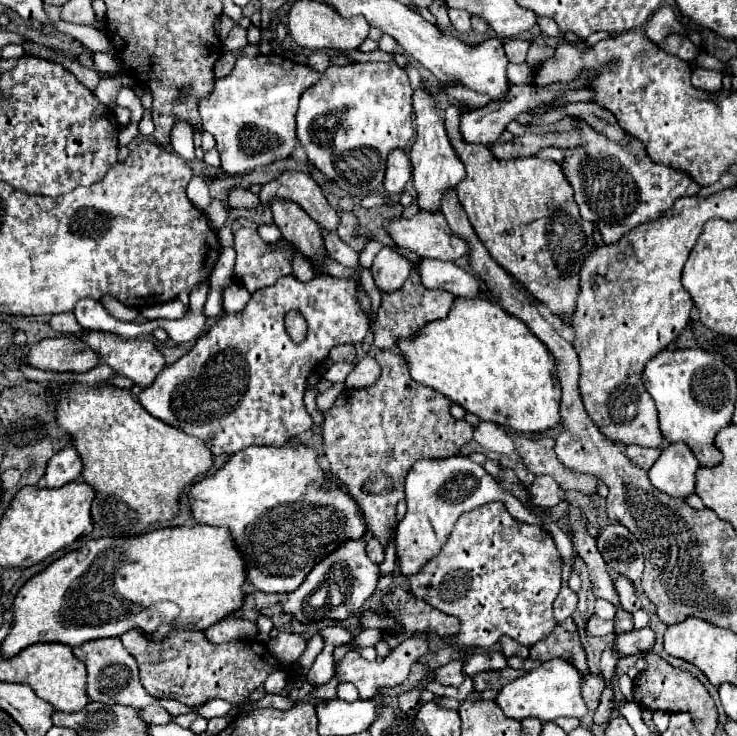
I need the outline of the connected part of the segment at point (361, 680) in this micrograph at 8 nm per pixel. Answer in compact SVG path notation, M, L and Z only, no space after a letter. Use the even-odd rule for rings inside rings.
M409 638L401 642L383 662L367 662L363 660L355 650L347 652L345 658L335 666L339 682L353 682L359 690L359 698L373 698L379 690L379 686L399 686L407 680L411 664L415 664L423 654L427 652L427 640L425 638Z

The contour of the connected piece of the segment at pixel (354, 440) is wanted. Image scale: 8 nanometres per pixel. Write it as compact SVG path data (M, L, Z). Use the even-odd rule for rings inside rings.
M381 350L377 352L377 362L381 364L381 376L375 384L367 388L345 388L341 396L335 400L333 408L323 414L323 450L329 462L329 470L333 476L343 482L343 486L353 494L353 498L359 502L369 532L383 544L383 548L389 546L393 540L393 532L397 526L397 504L405 498L405 476L409 468L423 458L449 458L453 454L459 454L461 446L469 444L473 440L473 426L465 420L455 420L449 412L451 400L445 398L441 392L417 384L407 368L407 362L399 352ZM375 474L387 474L391 482L367 482Z

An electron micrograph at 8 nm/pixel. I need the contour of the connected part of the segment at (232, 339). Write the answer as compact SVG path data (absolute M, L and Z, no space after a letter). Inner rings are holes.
M285 276L285 278L277 280L275 286L257 290L257 292L251 296L247 308L245 308L241 314L225 314L225 316L217 318L217 322L211 326L211 330L207 330L207 332L195 342L195 346L193 346L185 356L181 356L177 362L165 366L165 368L159 372L157 380L155 380L151 386L147 386L147 388L137 396L137 400L139 400L139 404L141 404L151 416L155 416L155 418L159 418L159 420L163 420L163 422L167 422L167 424L171 424L171 426L175 426L175 428L181 428L183 432L187 432L187 434L191 434L191 436L197 436L197 438L205 440L205 444L211 448L211 452L213 452L215 456L219 456L219 454L235 454L235 452L239 452L239 450L243 450L243 448L247 448L247 446L283 446L283 444L289 442L293 436L297 436L297 434L301 434L301 432L307 432L307 430L313 426L313 420L311 420L311 416L307 414L305 404L303 404L303 394L305 394L307 376L317 368L319 362L323 362L323 360L329 356L329 350L331 350L333 346L337 346L337 344L357 344L357 342L361 342L361 340L365 338L367 330L369 330L369 320L367 320L367 314L365 314L365 312L359 308L359 304L357 304L357 284L355 284L355 282L343 280L343 278L333 278L333 276L315 276L311 282L305 284L305 282L299 282L297 278ZM289 310L299 310L299 312L307 318L307 324L309 324L309 334L307 334L307 338L305 338L303 342L299 342L299 344L291 340L291 336L287 334L287 330L285 330L285 326L283 326L283 316L285 316Z

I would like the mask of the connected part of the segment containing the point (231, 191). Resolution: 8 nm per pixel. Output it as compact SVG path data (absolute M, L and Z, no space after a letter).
M231 186L227 188L227 204L231 208L257 208L259 196L241 186Z

